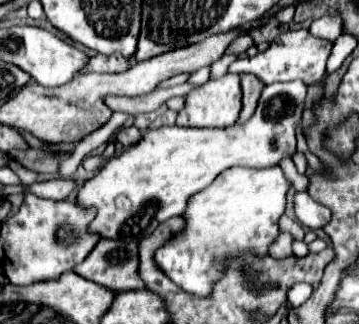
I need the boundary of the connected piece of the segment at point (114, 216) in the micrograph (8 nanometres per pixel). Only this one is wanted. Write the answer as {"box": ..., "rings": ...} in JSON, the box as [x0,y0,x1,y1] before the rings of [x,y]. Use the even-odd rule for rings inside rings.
{"box":[78,81,308,241],"rings":[[[302,81],[274,83],[264,87],[254,115],[244,123],[234,123],[226,129],[196,129],[172,125],[146,131],[136,145],[124,149],[118,157],[108,159],[108,163],[78,189],[80,205],[98,207],[98,215],[92,221],[90,231],[100,233],[102,237],[122,237],[122,241],[138,241],[146,233],[150,235],[162,221],[174,215],[184,215],[190,197],[206,189],[222,171],[236,165],[272,167],[278,165],[284,157],[292,157],[296,151],[296,127],[306,107],[306,93],[308,87]]]}

